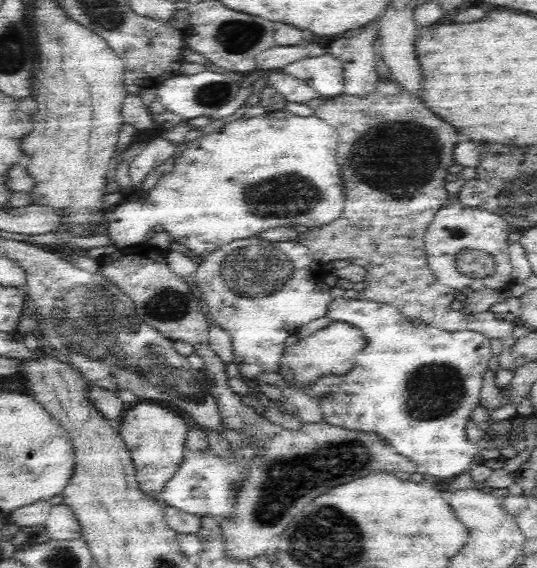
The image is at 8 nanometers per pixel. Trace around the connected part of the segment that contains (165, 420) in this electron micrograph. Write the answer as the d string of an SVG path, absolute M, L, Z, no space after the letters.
M140 401L125 411L117 430L129 449L142 493L150 496L160 493L163 486L178 471L185 456L189 427L184 418L167 409L163 404Z

